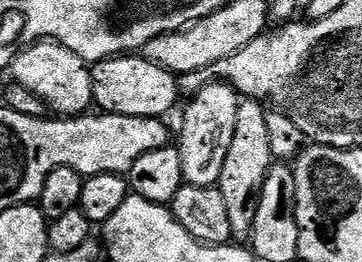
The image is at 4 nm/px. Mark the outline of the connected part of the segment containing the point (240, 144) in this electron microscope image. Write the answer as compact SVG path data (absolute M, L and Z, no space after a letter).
M244 98L238 108L238 128L234 128L234 141L230 143L230 156L222 166L222 176L218 189L226 199L226 213L230 216L232 237L237 243L244 244L252 237L254 216L258 216L258 204L266 176L274 165L270 152L270 131L266 129L266 116L269 111L263 101Z

